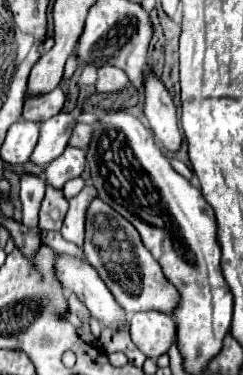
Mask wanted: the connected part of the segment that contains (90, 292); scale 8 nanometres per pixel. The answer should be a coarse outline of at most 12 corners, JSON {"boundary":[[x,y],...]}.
{"boundary":[[58,254],[60,284],[104,326],[126,314],[86,260]]}

